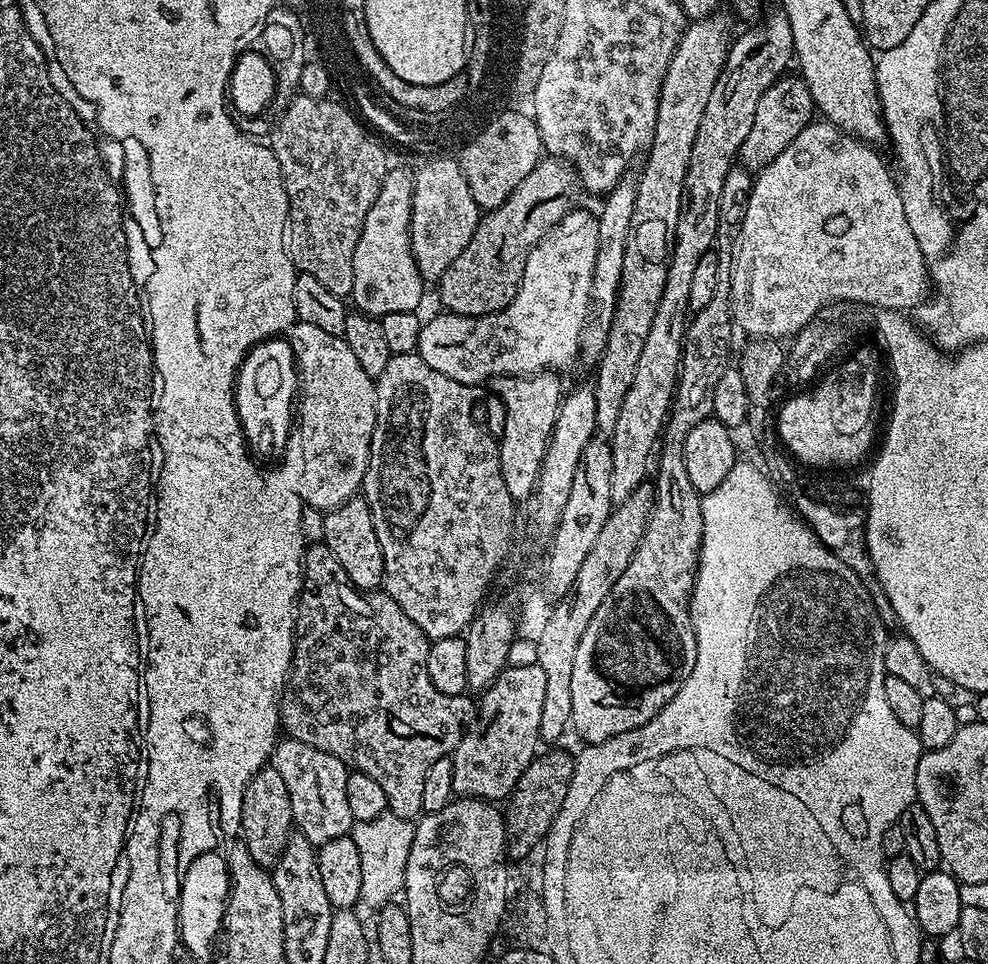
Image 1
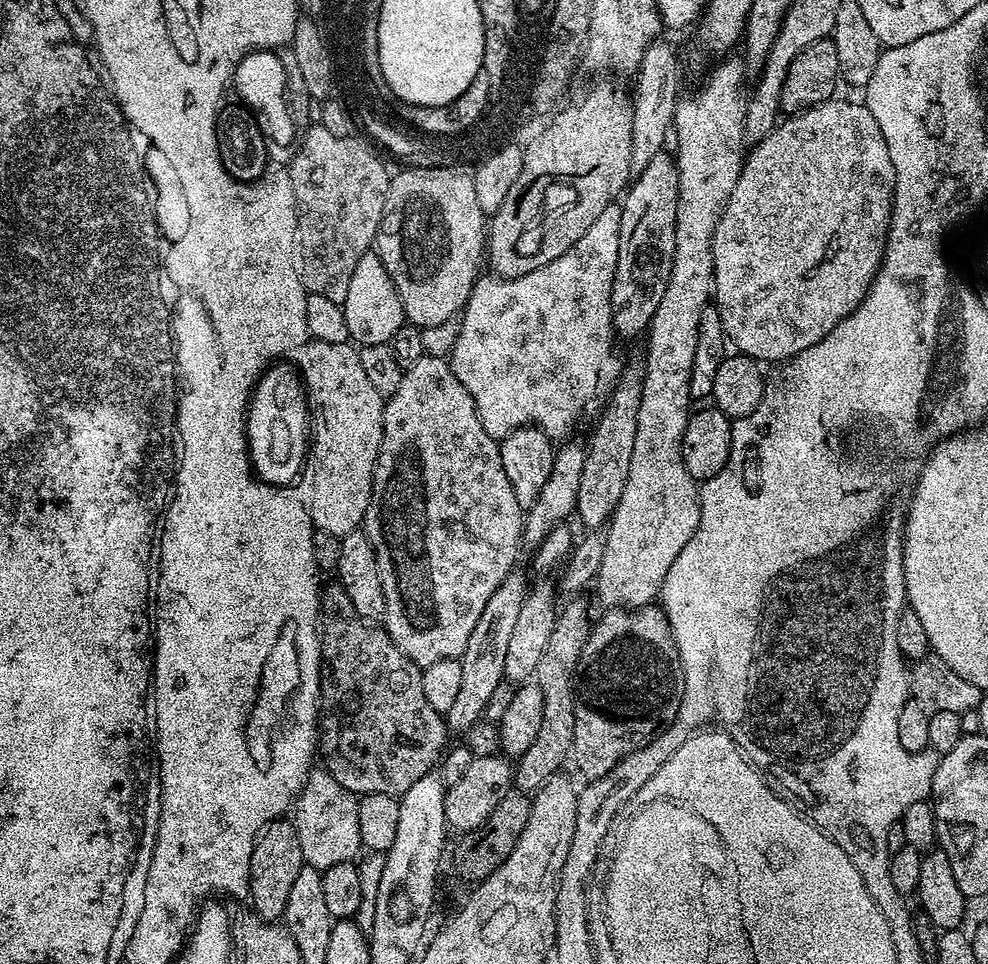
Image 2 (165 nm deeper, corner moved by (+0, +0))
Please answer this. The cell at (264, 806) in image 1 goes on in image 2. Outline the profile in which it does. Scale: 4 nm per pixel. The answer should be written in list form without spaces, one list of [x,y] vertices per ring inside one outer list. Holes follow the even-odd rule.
[[[277,818],[256,837],[252,857],[248,863],[248,896],[257,917],[265,922],[276,922],[286,910],[286,898],[294,887],[294,878],[306,867],[302,858],[302,846],[298,846],[296,825],[291,819]]]

